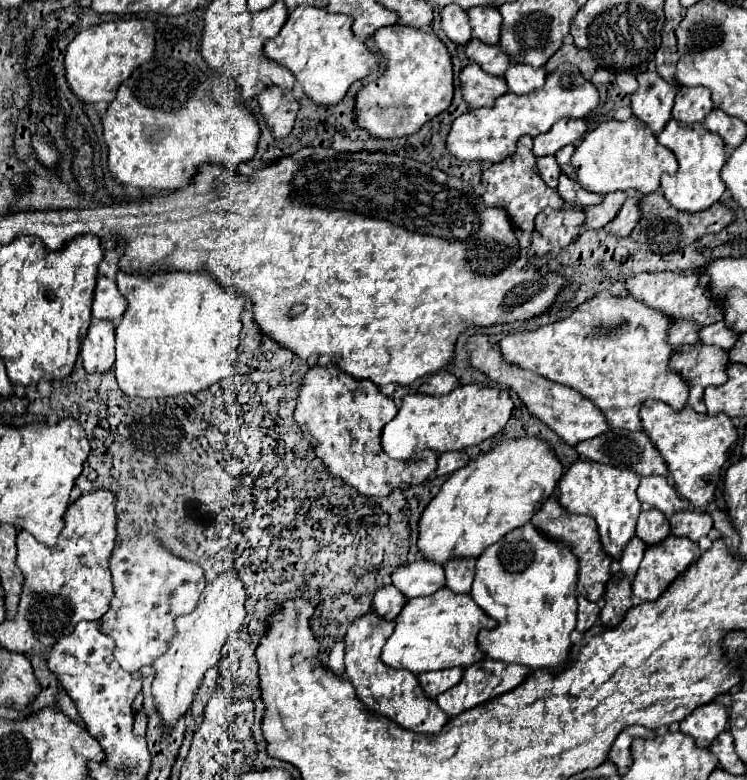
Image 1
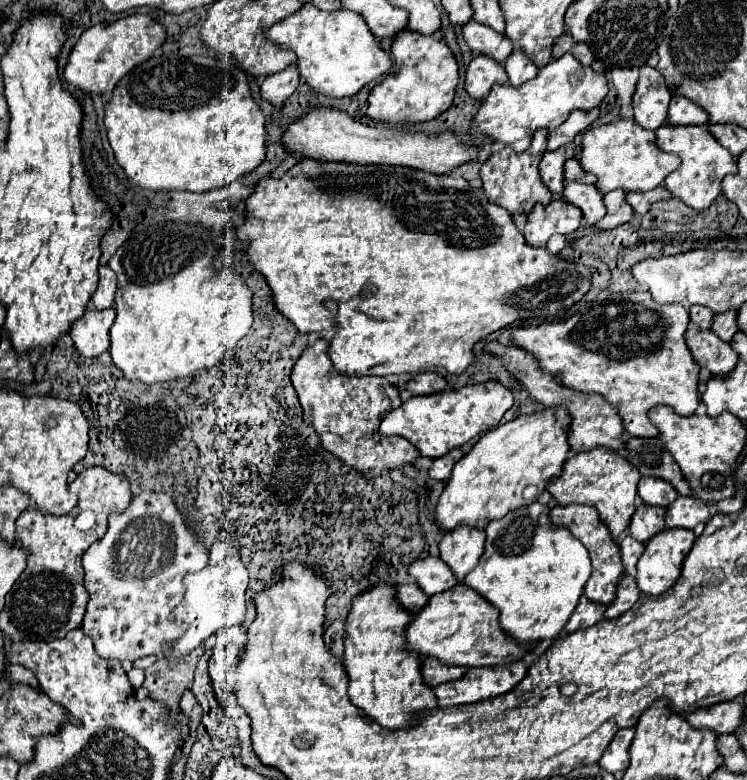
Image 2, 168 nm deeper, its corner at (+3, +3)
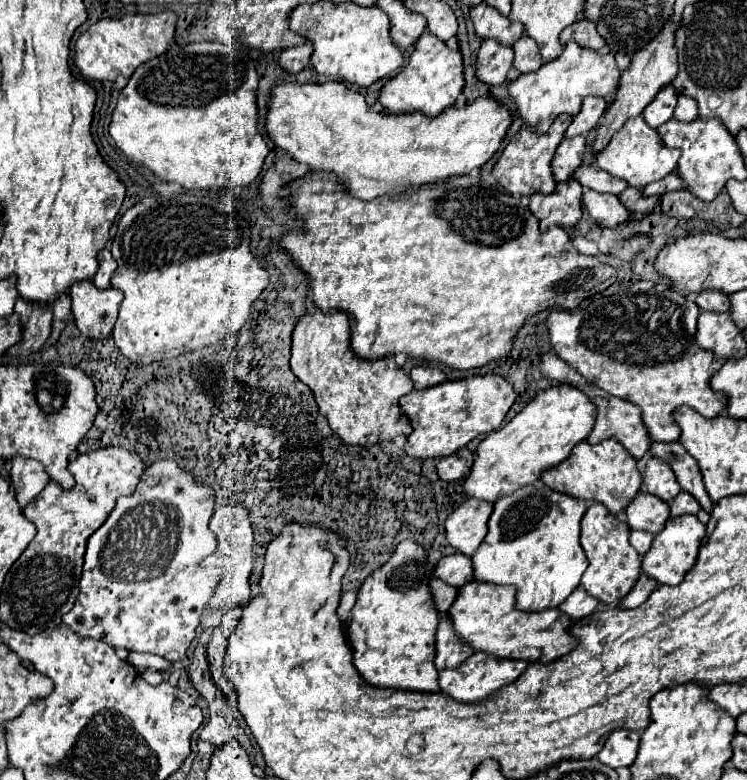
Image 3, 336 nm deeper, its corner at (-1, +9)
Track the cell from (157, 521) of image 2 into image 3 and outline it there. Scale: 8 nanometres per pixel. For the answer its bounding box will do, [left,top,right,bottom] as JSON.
[63,459,219,661]

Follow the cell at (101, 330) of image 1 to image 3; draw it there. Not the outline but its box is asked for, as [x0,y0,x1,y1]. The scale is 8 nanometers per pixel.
[71,281,123,339]

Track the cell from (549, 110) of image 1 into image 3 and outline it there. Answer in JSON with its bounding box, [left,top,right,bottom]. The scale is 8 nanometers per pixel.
[507,41,619,137]

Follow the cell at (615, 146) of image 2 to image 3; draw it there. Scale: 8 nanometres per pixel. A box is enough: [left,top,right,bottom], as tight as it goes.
[593,117,681,189]

